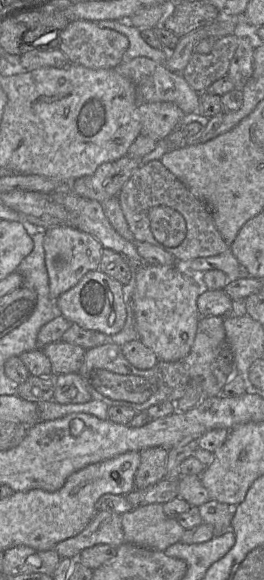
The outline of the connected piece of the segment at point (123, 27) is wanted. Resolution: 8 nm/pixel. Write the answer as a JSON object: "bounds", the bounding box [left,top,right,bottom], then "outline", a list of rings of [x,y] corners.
{"bounds":[108,21,168,64],"outline":[[[108,21],[108,27],[125,35],[129,41],[129,47],[125,52],[125,60],[132,60],[137,57],[146,57],[159,64],[165,64],[168,58],[168,50],[158,50],[148,45],[140,35],[140,30],[133,27],[127,21]]]}

